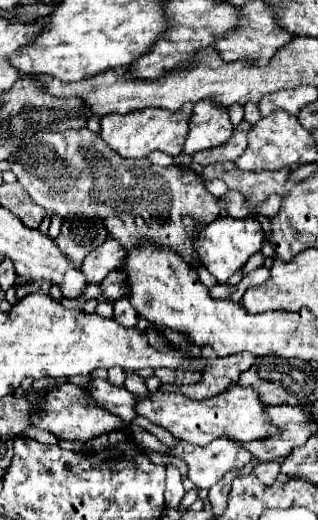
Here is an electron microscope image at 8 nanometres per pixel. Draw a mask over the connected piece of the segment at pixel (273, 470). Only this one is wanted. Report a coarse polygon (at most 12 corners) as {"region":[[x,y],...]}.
{"region":[[279,461],[257,463],[255,477],[265,485],[273,485],[279,475]]}

